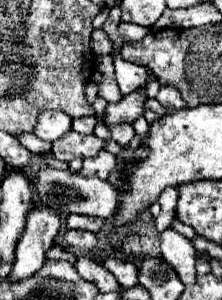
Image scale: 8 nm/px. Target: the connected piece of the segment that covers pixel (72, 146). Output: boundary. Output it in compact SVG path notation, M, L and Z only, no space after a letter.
M77 131L67 133L65 137L51 143L53 155L61 161L73 161L73 159L87 159L99 153L99 149L105 145L103 139L95 135L81 135Z

